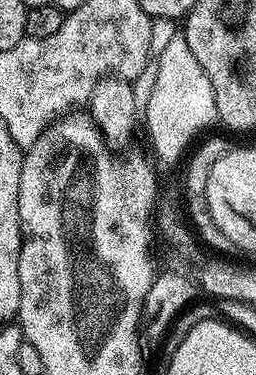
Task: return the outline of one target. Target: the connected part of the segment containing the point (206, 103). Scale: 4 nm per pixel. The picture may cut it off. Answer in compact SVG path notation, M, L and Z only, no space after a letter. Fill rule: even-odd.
M183 32L170 36L164 51L155 55L154 65L154 92L150 92L150 100L142 107L142 122L148 125L148 138L157 158L155 161L172 166L189 153L190 147L204 134L202 132L207 126L217 125L214 88L210 88L210 76L202 72L202 64L198 64L194 52L190 52L190 44L186 44Z

